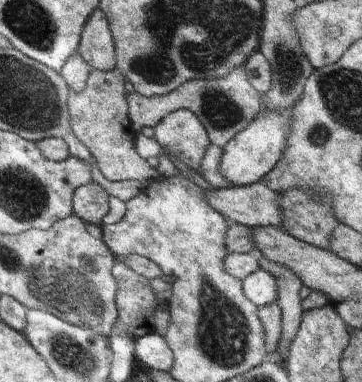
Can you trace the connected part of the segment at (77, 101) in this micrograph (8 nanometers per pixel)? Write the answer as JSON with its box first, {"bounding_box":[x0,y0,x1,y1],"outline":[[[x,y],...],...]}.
{"bounding_box":[68,70,162,188],"outline":[[[92,70],[86,89],[82,93],[71,91],[68,94],[69,120],[74,135],[86,145],[107,180],[138,180],[147,188],[153,181],[162,178],[162,175],[138,155],[135,148],[136,131],[128,117],[129,107],[125,95],[124,75],[114,71]]]}

